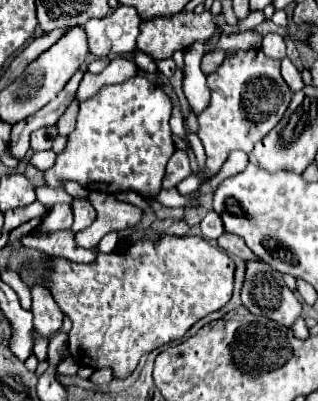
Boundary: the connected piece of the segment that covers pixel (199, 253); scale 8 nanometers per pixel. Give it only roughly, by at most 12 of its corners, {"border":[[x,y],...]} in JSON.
{"border":[[203,237],[53,259],[71,357],[127,377],[229,303]]}

